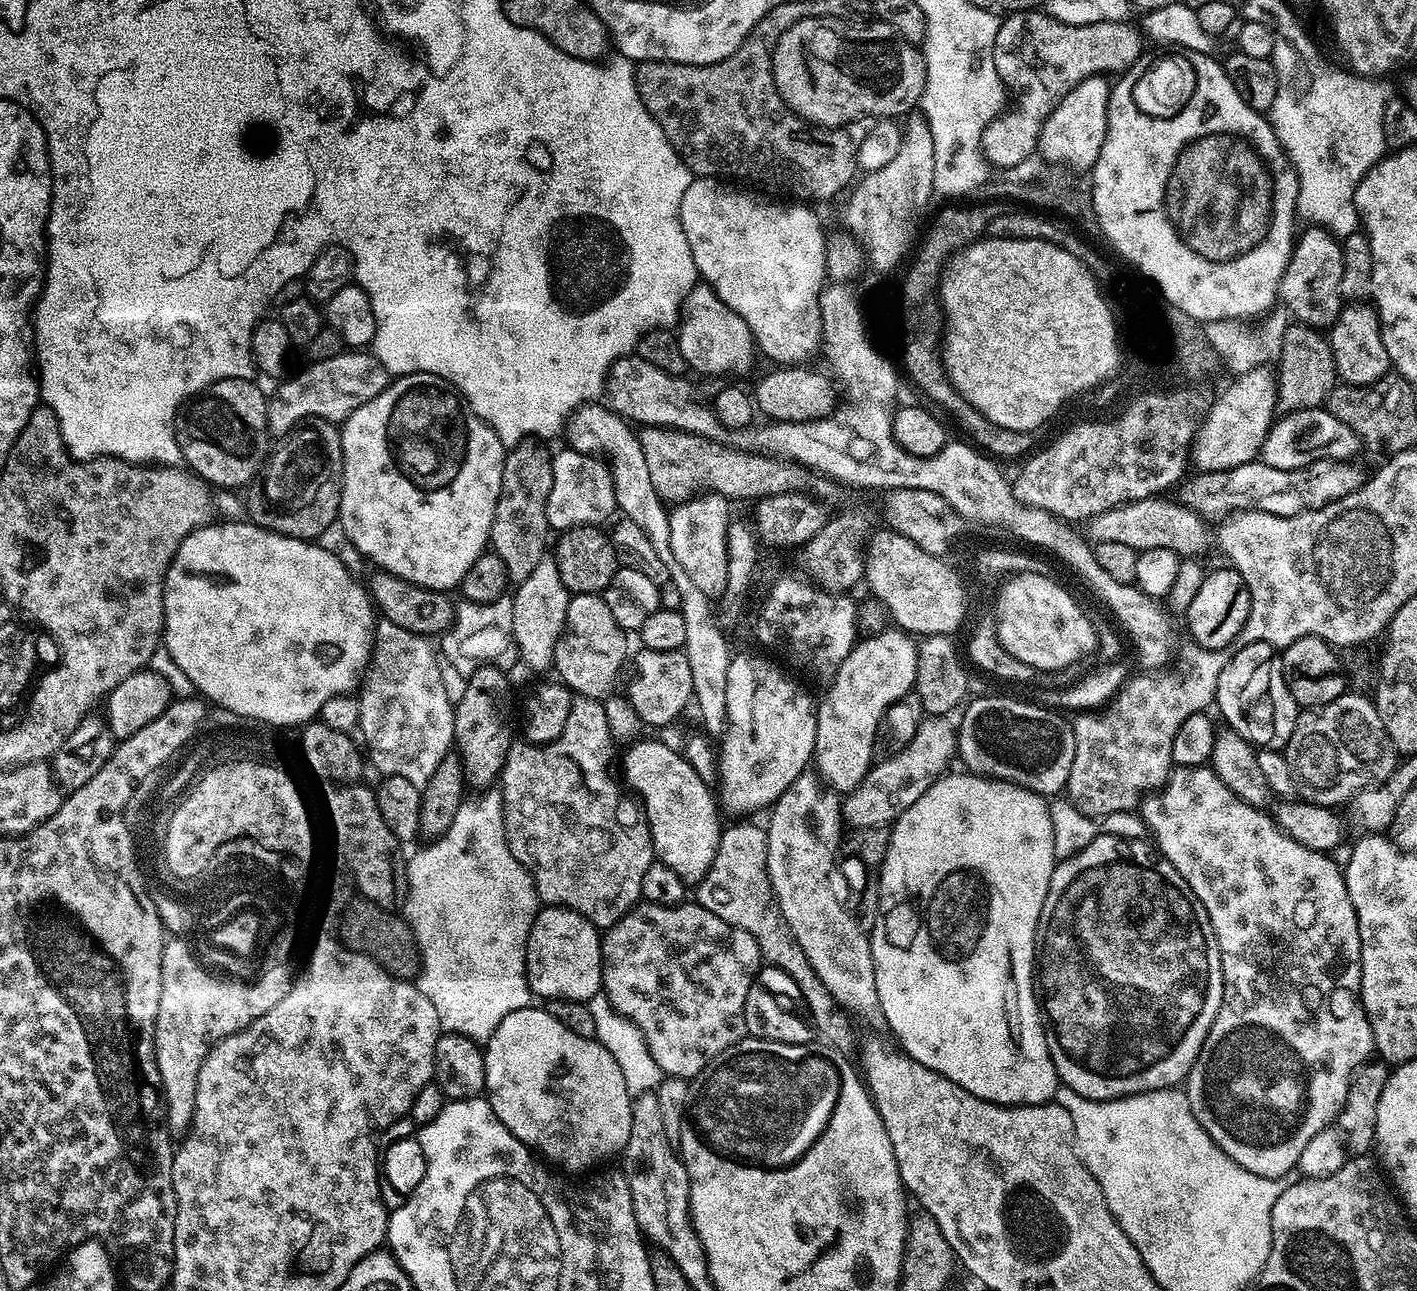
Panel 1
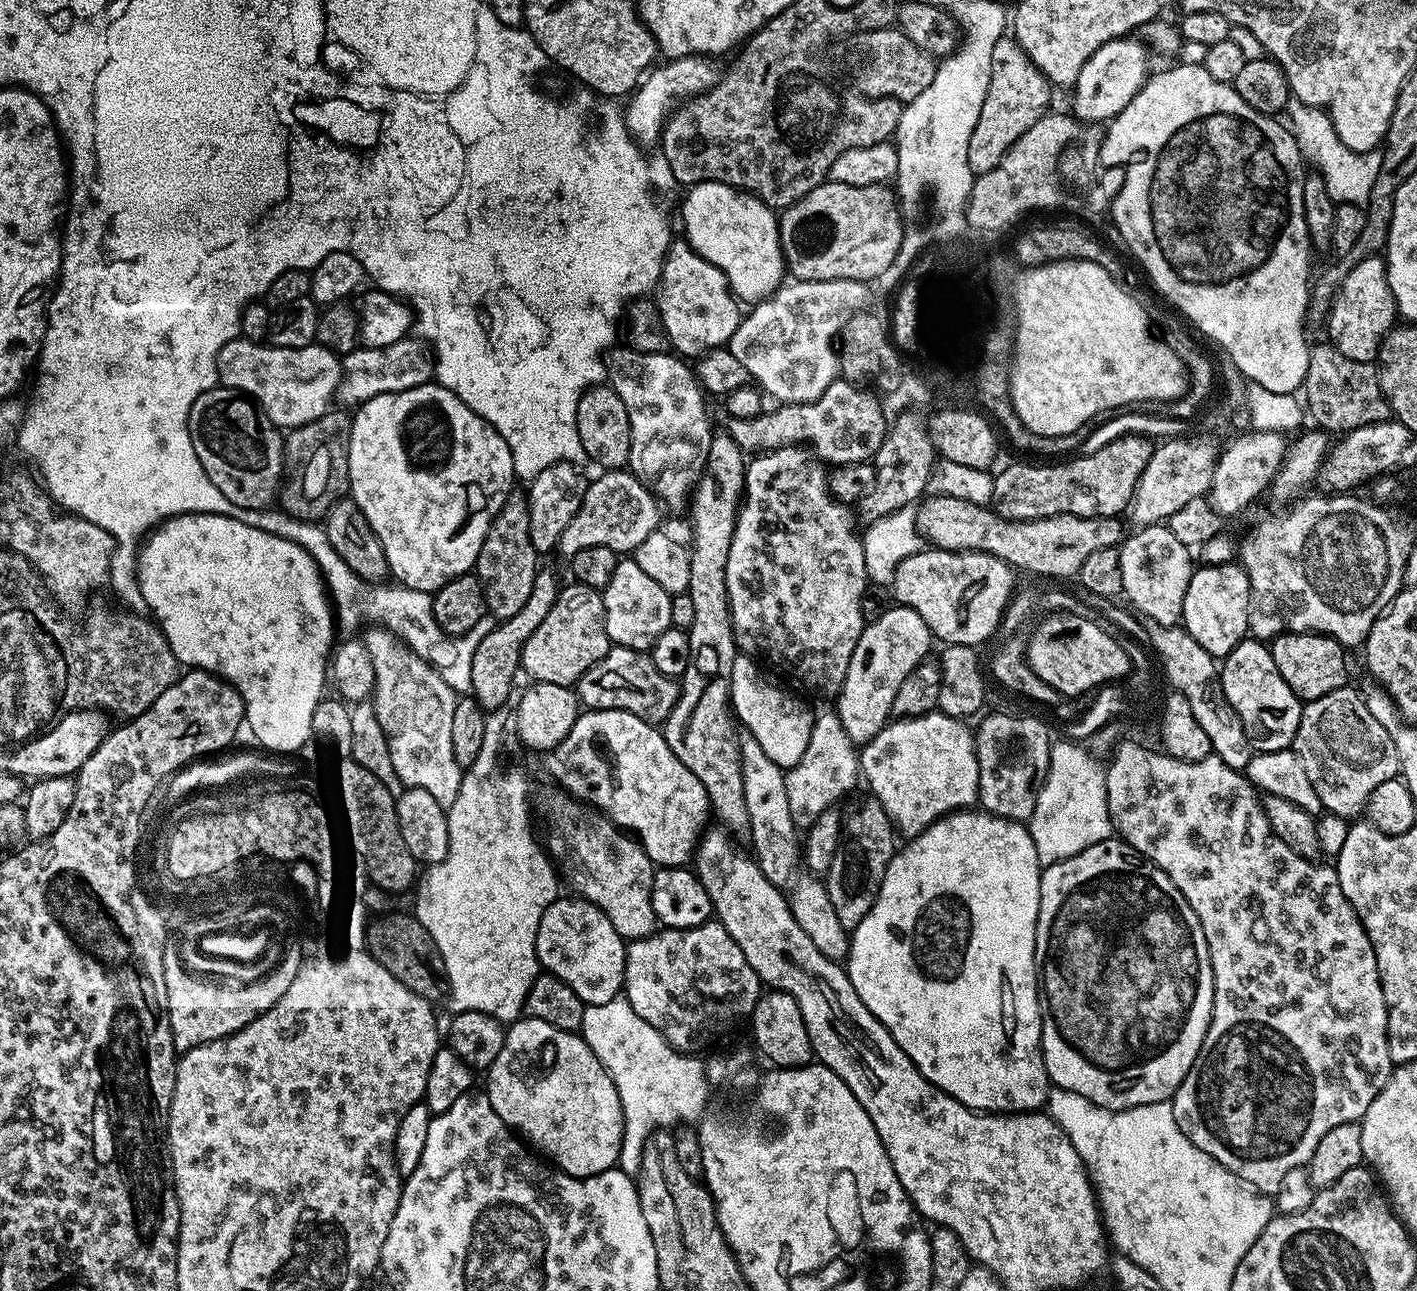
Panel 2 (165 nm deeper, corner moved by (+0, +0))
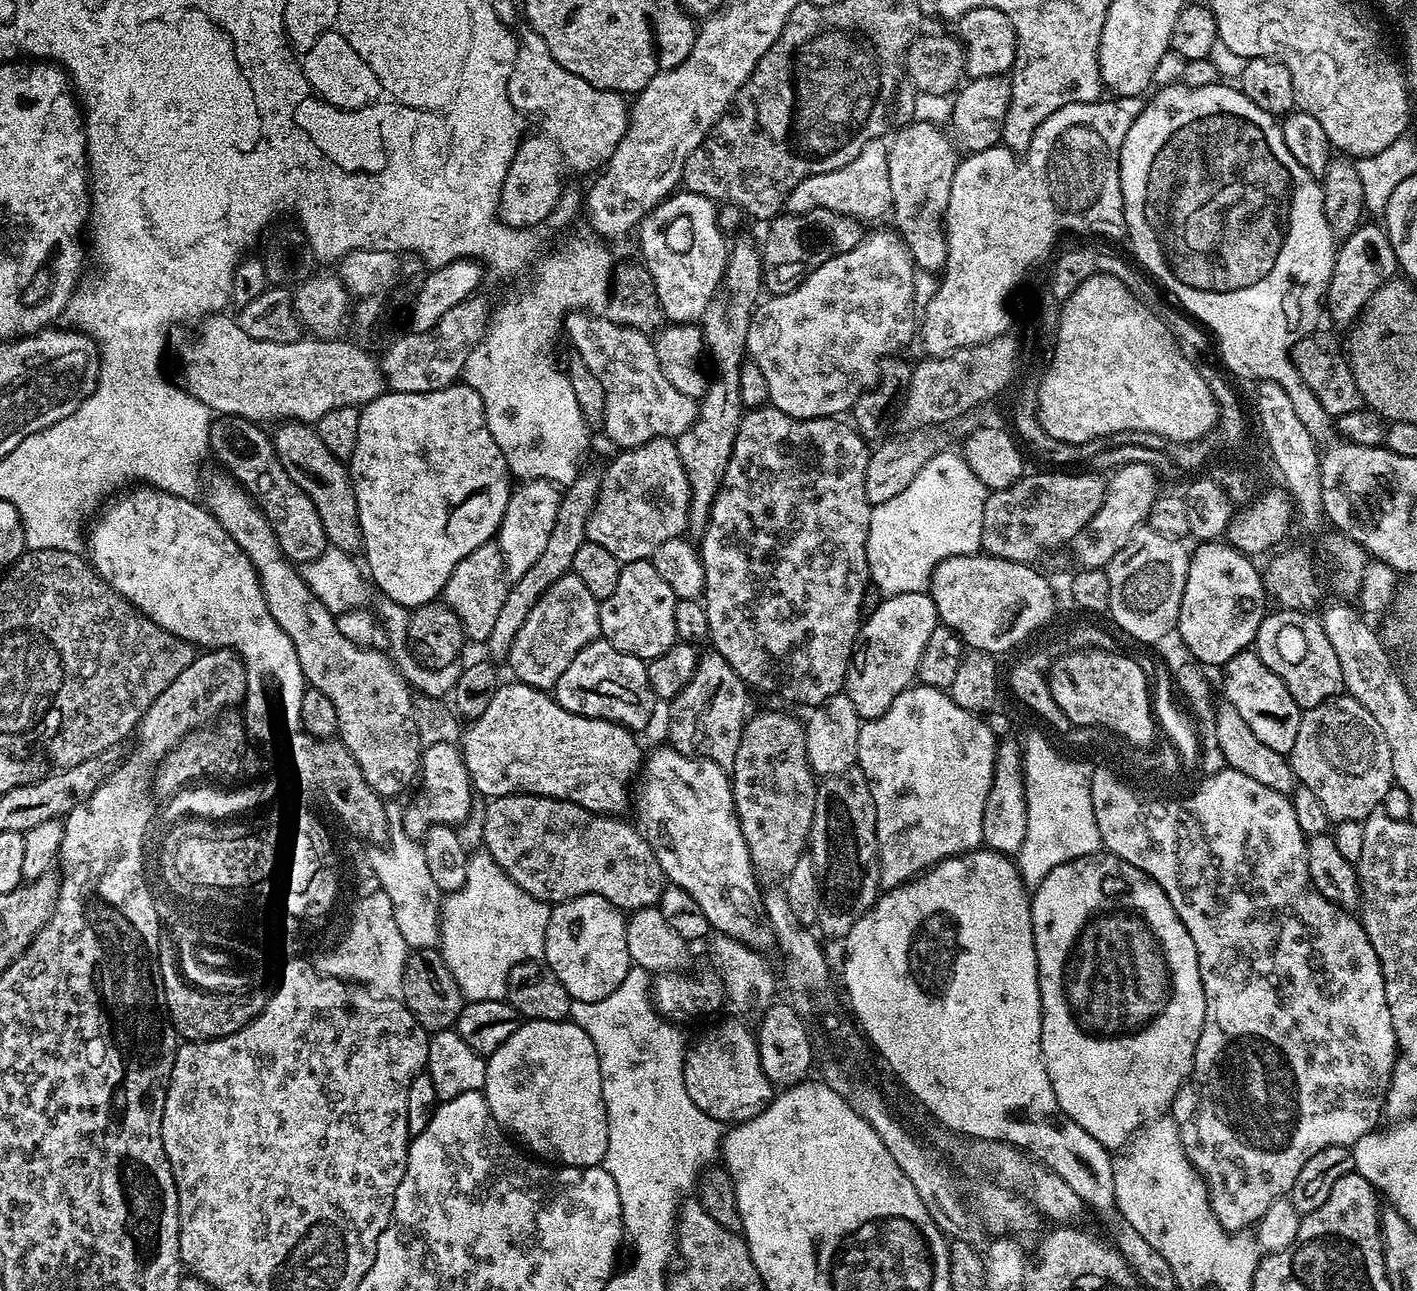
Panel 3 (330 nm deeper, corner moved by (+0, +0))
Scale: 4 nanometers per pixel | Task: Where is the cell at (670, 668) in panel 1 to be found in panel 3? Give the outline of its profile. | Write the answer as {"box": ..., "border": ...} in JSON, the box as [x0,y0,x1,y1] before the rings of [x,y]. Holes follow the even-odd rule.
{"box":[554,638,658,730],"border":[[[603,638],[593,640],[566,666],[556,683],[554,699],[574,714],[609,720],[629,730],[646,727],[658,705],[658,697],[650,686],[647,663],[637,656],[622,654],[622,650],[614,650]]]}

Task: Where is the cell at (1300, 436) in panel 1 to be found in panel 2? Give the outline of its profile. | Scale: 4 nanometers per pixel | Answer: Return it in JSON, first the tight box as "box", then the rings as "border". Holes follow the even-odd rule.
{"box":[1206,430,1288,518],"border":[[[1250,430],[1233,437],[1226,445],[1226,450],[1217,457],[1214,478],[1206,497],[1209,507],[1222,518],[1242,511],[1262,492],[1264,494],[1288,453],[1287,437],[1280,432]]]}

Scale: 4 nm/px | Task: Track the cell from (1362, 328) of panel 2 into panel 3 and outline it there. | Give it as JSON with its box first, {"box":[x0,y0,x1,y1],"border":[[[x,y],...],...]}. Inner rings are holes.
{"box":[1326,223,1398,330],"border":[[[1379,223],[1376,224],[1361,224],[1358,230],[1354,230],[1354,234],[1350,234],[1350,238],[1339,241],[1336,249],[1336,265],[1332,268],[1326,293],[1326,316],[1341,330],[1355,324],[1370,298],[1398,272],[1396,255],[1390,246],[1387,231]]]}

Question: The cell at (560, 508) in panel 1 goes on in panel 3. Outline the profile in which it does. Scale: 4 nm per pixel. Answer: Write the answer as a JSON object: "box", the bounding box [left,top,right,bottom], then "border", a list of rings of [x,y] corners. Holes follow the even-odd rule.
{"box":[498,480,562,581],"border":[[[529,480],[519,487],[508,497],[498,533],[500,553],[504,556],[504,570],[509,581],[522,578],[522,574],[526,574],[526,570],[530,570],[530,566],[534,566],[535,560],[542,554],[550,538],[550,530],[554,530],[562,495],[561,489],[551,480]]]}

